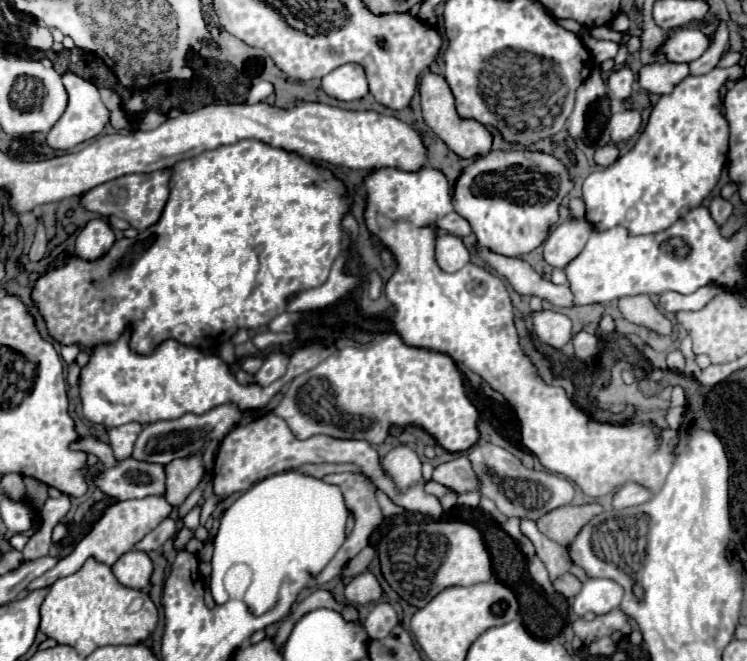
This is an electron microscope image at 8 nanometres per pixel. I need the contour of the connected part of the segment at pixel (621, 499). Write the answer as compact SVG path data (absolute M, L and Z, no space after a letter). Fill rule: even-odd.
M630 482L630 484L624 484L624 486L614 494L612 506L620 510L620 508L644 504L644 502L648 502L650 498L652 498L652 492L650 492L650 490L646 490L646 488L640 486L640 484Z

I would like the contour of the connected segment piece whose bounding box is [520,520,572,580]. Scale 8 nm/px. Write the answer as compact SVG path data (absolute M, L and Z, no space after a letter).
M520 520L520 530L524 536L528 536L536 548L536 556L544 562L544 566L550 572L550 580L562 576L572 566L572 560L568 556L568 548L556 544L554 540L546 538L538 532L534 520Z

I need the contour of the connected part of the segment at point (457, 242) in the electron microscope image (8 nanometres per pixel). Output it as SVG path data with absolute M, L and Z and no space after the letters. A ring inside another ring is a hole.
M440 232L436 238L436 260L444 272L456 272L470 262L470 250L458 236Z

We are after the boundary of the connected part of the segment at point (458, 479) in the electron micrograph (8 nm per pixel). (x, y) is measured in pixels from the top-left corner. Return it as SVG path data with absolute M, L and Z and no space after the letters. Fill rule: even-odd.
M466 456L434 468L434 480L458 494L480 490L480 480L476 480L476 472L472 472L472 464L468 464Z

